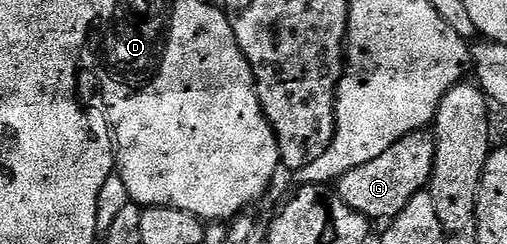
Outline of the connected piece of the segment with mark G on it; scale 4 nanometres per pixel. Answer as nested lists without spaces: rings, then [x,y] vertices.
[[[427,130],[415,131],[412,135],[402,137],[382,157],[374,157],[366,165],[358,169],[350,169],[338,181],[338,194],[350,209],[362,213],[369,221],[384,219],[391,221],[406,205],[410,205],[410,197],[414,197],[419,191],[425,190],[429,179],[432,178],[432,166],[434,165],[435,142],[430,138]]]

